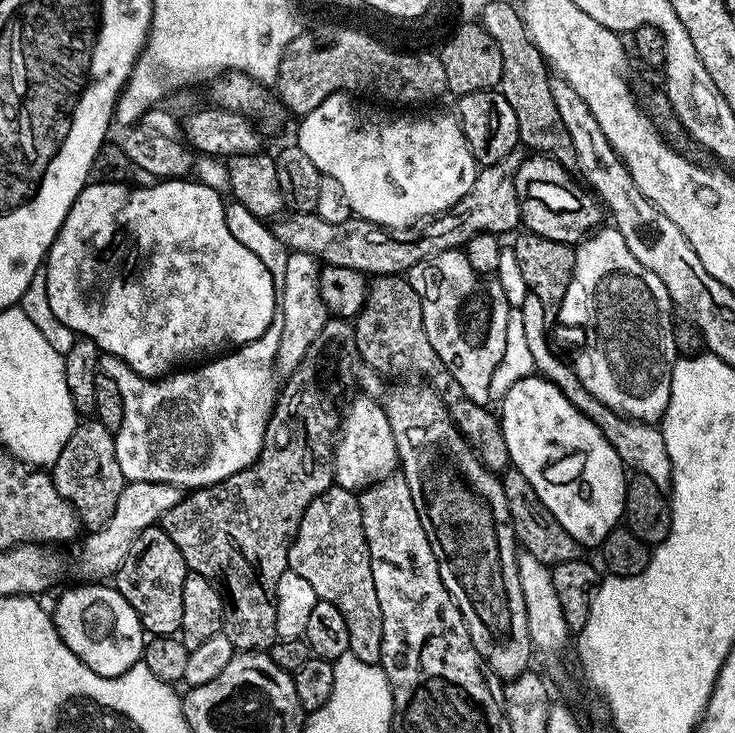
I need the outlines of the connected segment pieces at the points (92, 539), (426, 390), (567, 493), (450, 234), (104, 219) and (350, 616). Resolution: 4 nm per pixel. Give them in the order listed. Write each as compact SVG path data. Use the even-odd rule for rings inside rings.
M154 482L125 483L122 494L118 494L118 506L114 506L114 514L110 514L110 522L106 526L89 531L83 537L84 545L80 548L80 564L84 567L85 577L100 582L105 578L115 577L117 570L126 562L126 554L130 554L130 546L142 530L153 527L166 510L178 506L181 489L172 484L155 484Z
M412 383L416 384L409 388L389 387L382 401L390 430L394 434L399 467L410 486L422 530L426 530L426 538L430 538L432 543L442 582L464 615L466 630L472 645L476 647L476 655L493 673L496 671L501 676L501 681L514 680L529 671L531 664L528 663L534 657L534 649L528 629L526 602L518 578L518 541L516 531L512 528L504 485L485 468L458 431L439 392L427 383Z
M533 374L522 378L522 382L514 382L510 390L504 395L503 400L498 404L498 419L500 429L506 438L506 450L511 467L517 468L534 486L534 494L562 522L562 530L570 534L585 549L603 545L604 539L617 528L624 520L624 503L626 502L626 490L628 480L626 479L626 469L624 463L618 458L614 446L606 442L602 430L586 418L554 386L554 382L544 379L539 374Z
M515 151L502 158L502 162L481 167L476 173L474 186L470 186L470 194L463 196L447 212L442 212L427 222L413 224L411 228L403 229L402 234L359 218L337 224L326 222L315 212L281 215L271 225L271 229L285 248L315 256L325 265L334 268L346 266L350 270L364 273L369 278L407 274L415 264L434 254L442 254L455 248L463 249L470 242L470 238L478 234L515 233L521 227L520 203L516 193L516 171L521 159L521 153Z
M164 178L151 186L128 186L124 182L89 182L78 194L74 206L70 206L54 242L48 247L46 257L46 290L50 294L50 310L54 310L54 315L61 322L66 322L72 332L93 340L101 353L117 356L126 362L126 366L130 366L130 370L149 378L167 376L181 366L192 366L235 350L242 344L254 342L254 338L261 336L266 326L270 326L270 322L278 315L278 290L274 286L271 267L264 264L254 250L246 250L246 246L242 246L242 242L230 234L224 213L225 197L195 178Z
M333 486L318 494L318 498L314 498L310 506L306 506L296 537L288 545L288 566L294 574L306 578L306 582L314 586L317 600L325 600L338 606L342 618L346 618L346 630L350 630L348 650L351 656L362 658L362 662L379 664L382 654L382 606L378 606L378 590L374 590L372 559L364 537L362 510L353 489Z

